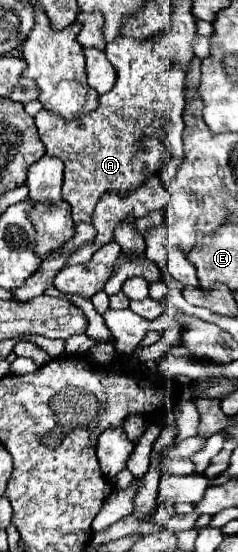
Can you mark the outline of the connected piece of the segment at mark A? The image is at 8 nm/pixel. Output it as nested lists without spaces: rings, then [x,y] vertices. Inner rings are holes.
[[[121,37],[107,45],[105,55],[117,71],[117,81],[109,93],[101,95],[101,107],[93,111],[93,115],[85,115],[85,119],[79,119],[77,123],[61,123],[61,119],[57,119],[57,115],[49,115],[49,111],[41,111],[35,117],[35,125],[39,129],[41,141],[45,143],[47,155],[59,157],[64,163],[63,199],[71,205],[73,221],[77,223],[93,221],[95,205],[105,193],[113,191],[119,195],[129,195],[131,191],[139,189],[151,175],[159,175],[163,171],[165,157],[169,153],[165,147],[165,135],[169,131],[169,109],[175,97],[183,93],[185,85],[185,73],[179,67],[173,67],[165,47],[155,39],[135,41]]]

